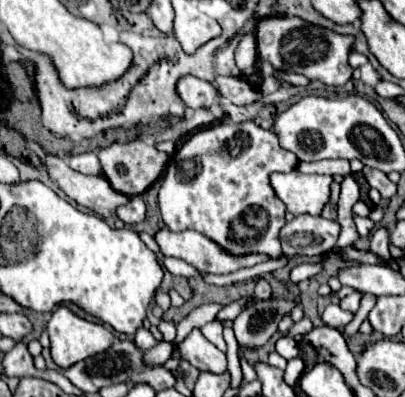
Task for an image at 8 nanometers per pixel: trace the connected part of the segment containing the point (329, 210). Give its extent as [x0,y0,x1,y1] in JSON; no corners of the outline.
[322,183,340,219]

